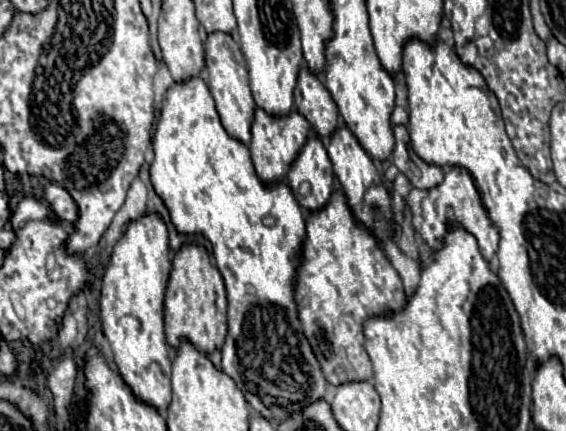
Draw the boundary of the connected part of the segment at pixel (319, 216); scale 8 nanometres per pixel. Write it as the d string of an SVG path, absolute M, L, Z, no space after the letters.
M334 191L328 205L306 217L306 239L296 283L298 317L314 355L332 385L370 381L374 377L370 357L364 349L364 323L372 317L400 313L408 297L396 269L388 263L378 241L362 229L342 195Z

